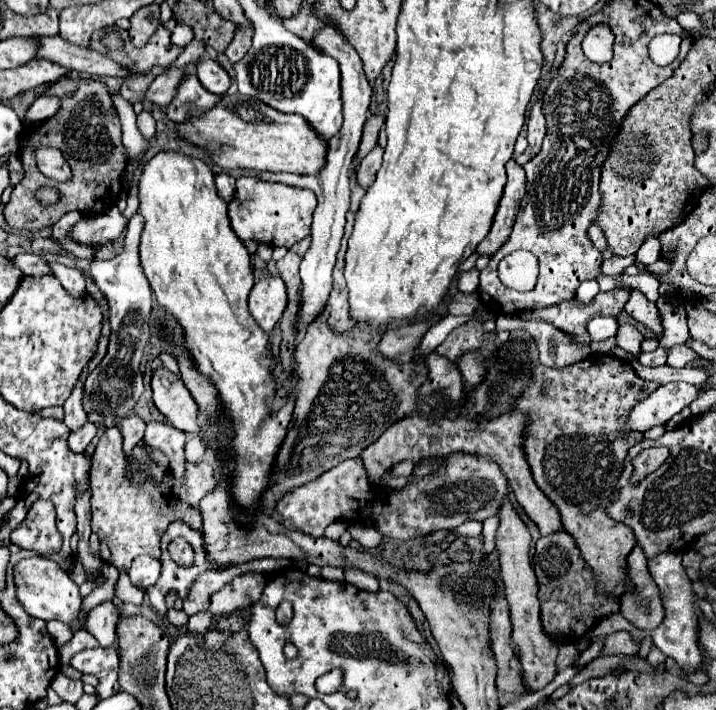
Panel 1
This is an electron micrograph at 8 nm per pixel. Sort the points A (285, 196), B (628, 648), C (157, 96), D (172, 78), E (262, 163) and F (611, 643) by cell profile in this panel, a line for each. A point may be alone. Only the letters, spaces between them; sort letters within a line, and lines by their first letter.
A
B F
C D
E

